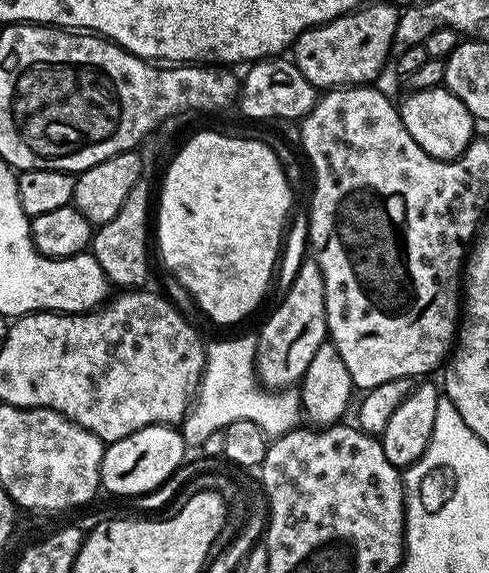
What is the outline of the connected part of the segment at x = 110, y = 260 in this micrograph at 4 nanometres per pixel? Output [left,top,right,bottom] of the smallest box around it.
[91,182,151,289]

